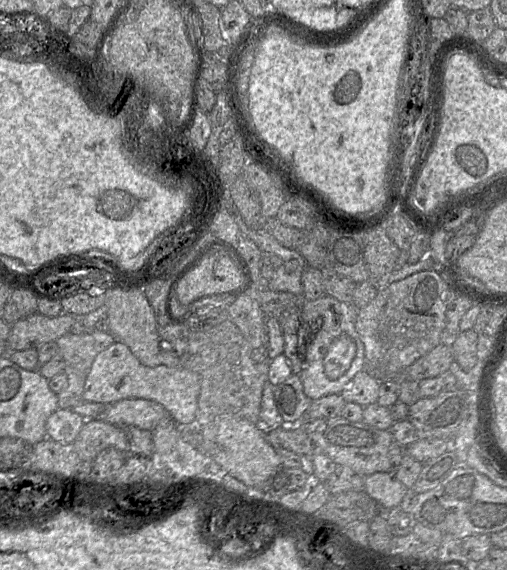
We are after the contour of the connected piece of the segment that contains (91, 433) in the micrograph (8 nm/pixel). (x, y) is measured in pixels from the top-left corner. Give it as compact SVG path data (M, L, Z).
M86 419L73 446L82 460L94 460L105 448L116 448L128 454L126 429L102 419Z

